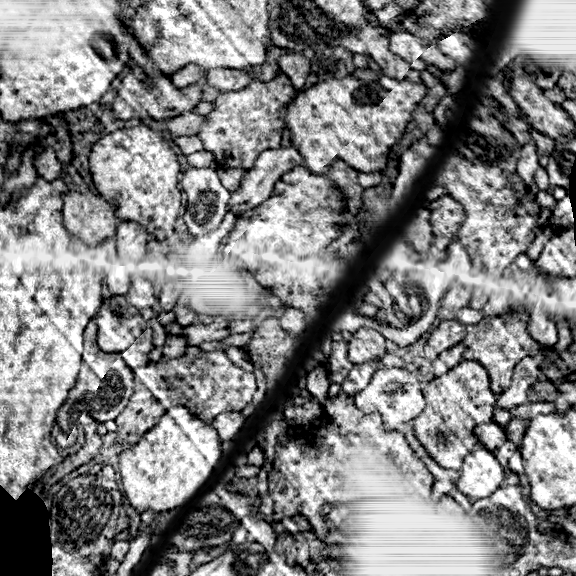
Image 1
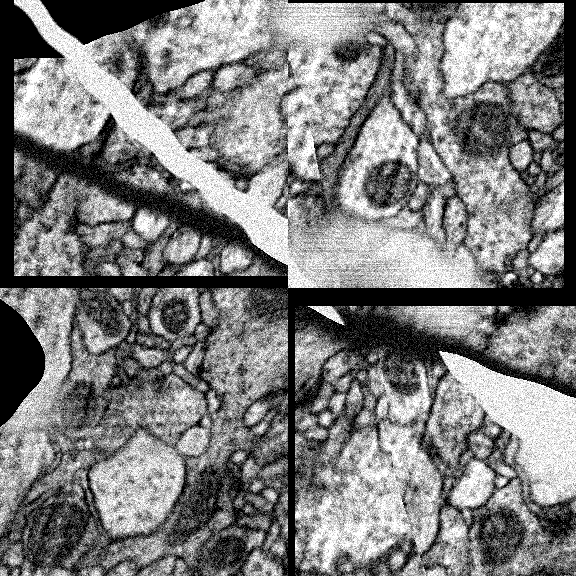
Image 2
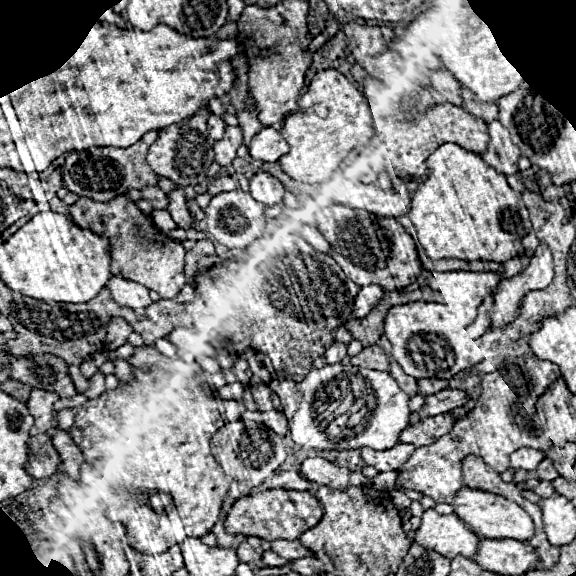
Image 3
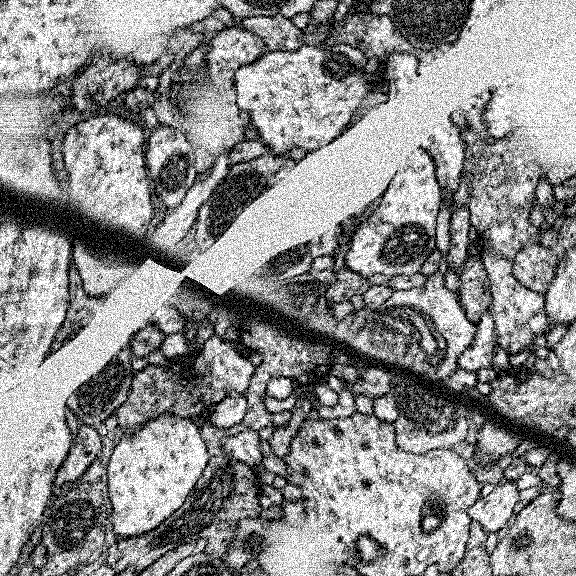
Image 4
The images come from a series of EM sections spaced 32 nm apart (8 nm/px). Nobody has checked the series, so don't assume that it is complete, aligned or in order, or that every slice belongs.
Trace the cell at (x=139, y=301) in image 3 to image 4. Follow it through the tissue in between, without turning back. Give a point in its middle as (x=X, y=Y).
(x=231, y=410)

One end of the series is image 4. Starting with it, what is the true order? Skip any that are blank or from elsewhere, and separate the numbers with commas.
4, 3, 2, 1

